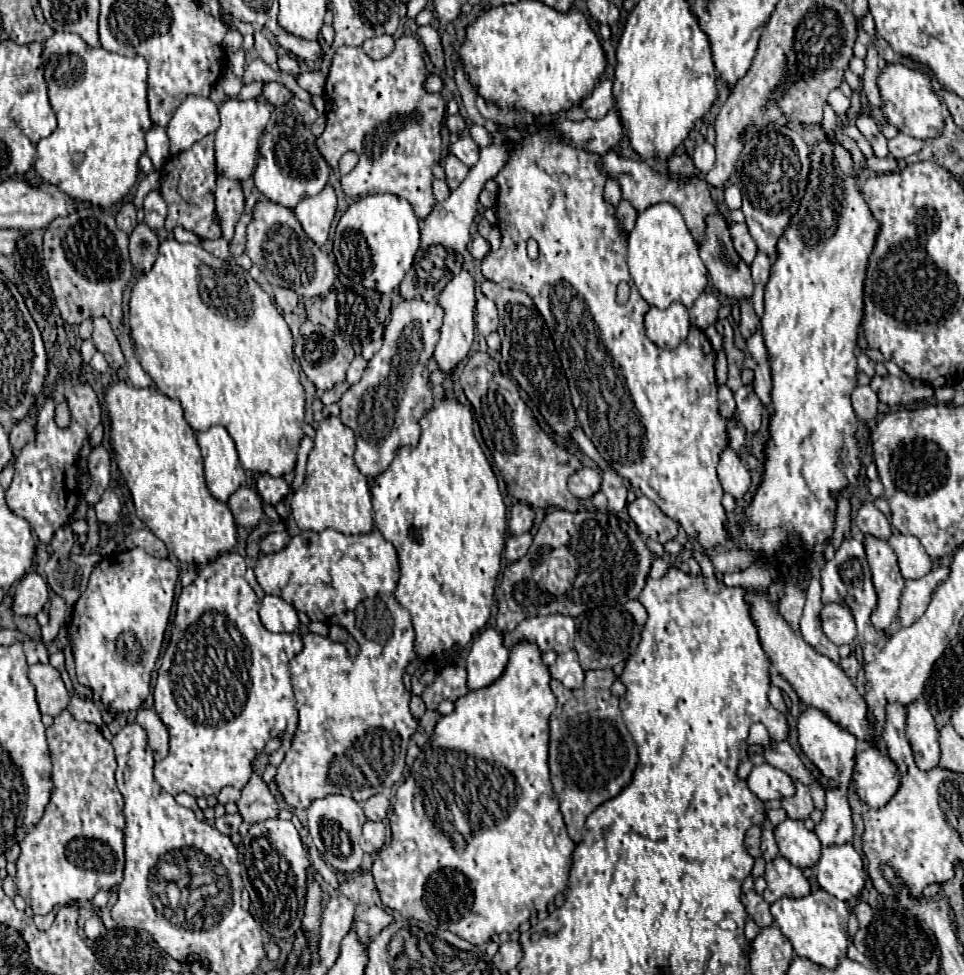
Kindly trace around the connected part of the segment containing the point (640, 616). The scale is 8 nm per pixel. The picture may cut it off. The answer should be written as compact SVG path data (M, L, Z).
M627 602L627 610L633 614L637 626L643 628L643 626L645 626L645 620L647 620L647 612L645 612L645 608L641 606L641 602Z

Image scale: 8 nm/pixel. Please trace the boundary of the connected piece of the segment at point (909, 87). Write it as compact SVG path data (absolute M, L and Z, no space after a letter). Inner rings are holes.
M891 62L885 64L877 76L877 86L881 92L881 102L883 102L883 114L889 124L893 124L899 132L919 138L919 140L929 140L937 138L943 130L943 104L939 96L935 94L929 76L919 70L911 68L903 62Z

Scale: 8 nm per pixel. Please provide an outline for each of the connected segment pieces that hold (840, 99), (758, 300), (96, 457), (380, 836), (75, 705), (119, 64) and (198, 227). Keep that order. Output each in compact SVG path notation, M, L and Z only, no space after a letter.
M835 88L835 90L831 90L831 92L829 92L827 102L831 104L831 108L835 110L835 114L837 114L837 116L845 114L845 112L847 112L847 108L849 108L849 98L847 98L839 88Z
M757 252L753 264L751 264L751 274L753 274L753 282L755 282L755 294L753 294L753 308L755 312L761 316L763 314L763 288L769 280L769 272L771 272L771 260L765 252Z
M99 444L89 454L89 472L93 476L93 484L85 494L89 506L97 504L103 490L109 486L109 470L111 470L111 454L103 444Z
M365 822L363 826L363 834L361 834L361 848L371 854L371 852L379 852L383 848L387 840L387 828L383 822Z
M71 698L67 710L73 714L73 718L83 720L83 722L91 722L97 726L103 726L101 720L101 712L97 710L97 706L91 700L81 700L81 698Z
M55 32L51 38L47 38L43 42L43 56L45 56L45 82L47 82L47 88L49 88L49 102L51 102L51 108L53 108L59 124L57 124L57 128L51 136L43 138L37 144L37 156L35 156L33 168L45 182L55 184L61 192L65 192L65 194L69 194L77 200L109 208L109 206L117 204L131 190L131 186L137 182L137 160L145 152L145 138L143 136L145 136L145 130L149 130L149 126L151 126L151 118L149 118L149 110L147 110L147 60L141 58L141 56L127 58L127 56L121 56L121 54L115 54L115 52L107 52L101 46L91 48L83 42L81 36L69 34L69 32Z
M207 134L201 142L195 142L189 150L185 150L185 152L181 152L181 154L169 158L169 162L171 162L171 164L181 162L183 166L181 166L181 170L177 170L179 176L177 176L177 180L171 184L171 188L169 188L169 186L163 186L163 182L161 182L161 192L163 192L163 196L165 196L165 200L167 200L167 208L169 208L169 210L167 210L167 218L165 218L165 230L169 232L169 230L173 230L175 226L181 224L181 226L189 228L193 234L197 234L201 240L217 240L217 238L221 236L221 228L219 228L219 218L217 218L217 214L215 214L215 196L213 196L213 192L215 192L215 178L217 178L213 134Z

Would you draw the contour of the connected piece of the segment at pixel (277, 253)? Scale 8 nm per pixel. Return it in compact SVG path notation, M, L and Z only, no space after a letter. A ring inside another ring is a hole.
M273 202L257 204L253 212L253 222L247 226L245 252L249 254L253 264L259 266L259 270L265 274L271 286L289 288L299 296L305 298L325 296L335 282L335 272L329 256L303 232L293 210L285 206Z

